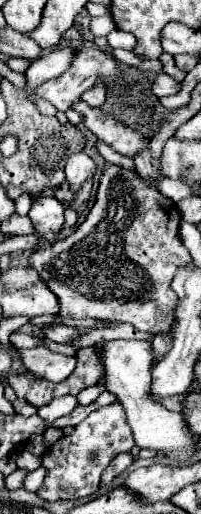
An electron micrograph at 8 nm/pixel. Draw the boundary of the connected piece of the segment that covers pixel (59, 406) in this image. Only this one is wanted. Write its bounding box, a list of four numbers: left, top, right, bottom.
[37,395,78,423]

